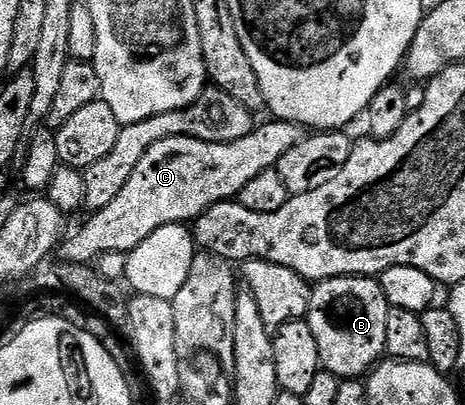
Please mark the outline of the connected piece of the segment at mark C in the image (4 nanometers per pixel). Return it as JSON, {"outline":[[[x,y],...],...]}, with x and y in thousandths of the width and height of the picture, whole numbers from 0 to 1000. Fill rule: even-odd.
{"outline":[[[587,294],[583,304],[568,306],[561,316],[557,309],[529,341],[512,341],[484,356],[419,346],[406,336],[348,341],[348,351],[331,351],[331,360],[323,360],[323,370],[305,380],[297,410],[288,410],[288,430],[280,430],[280,442],[271,449],[271,459],[262,459],[254,489],[239,494],[237,509],[219,509],[219,519],[196,526],[181,563],[168,565],[157,583],[153,575],[131,600],[125,615],[127,630],[138,630],[135,640],[151,652],[198,652],[219,627],[280,625],[299,602],[314,598],[314,588],[323,588],[331,568],[368,553],[402,556],[406,548],[419,548],[443,519],[452,519],[452,509],[480,494],[508,494],[529,449],[563,430],[563,420],[594,412],[606,380],[615,380],[615,370],[624,370],[649,343],[647,309],[598,294]]]}

